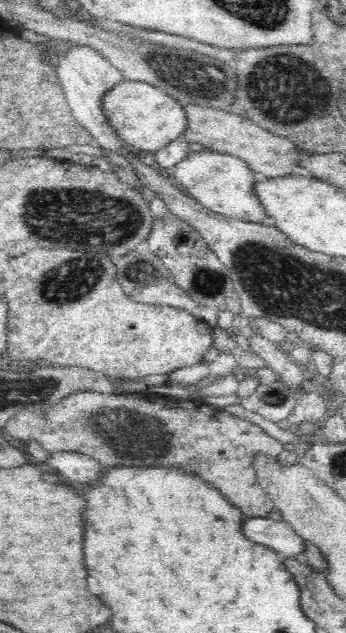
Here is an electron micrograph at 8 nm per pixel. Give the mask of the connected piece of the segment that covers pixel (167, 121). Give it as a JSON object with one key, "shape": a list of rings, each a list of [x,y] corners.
{"shape":[[[124,80],[109,89],[103,97],[103,110],[124,143],[136,151],[159,151],[183,136],[188,126],[184,105],[161,89],[155,89],[153,84],[140,81]]]}

